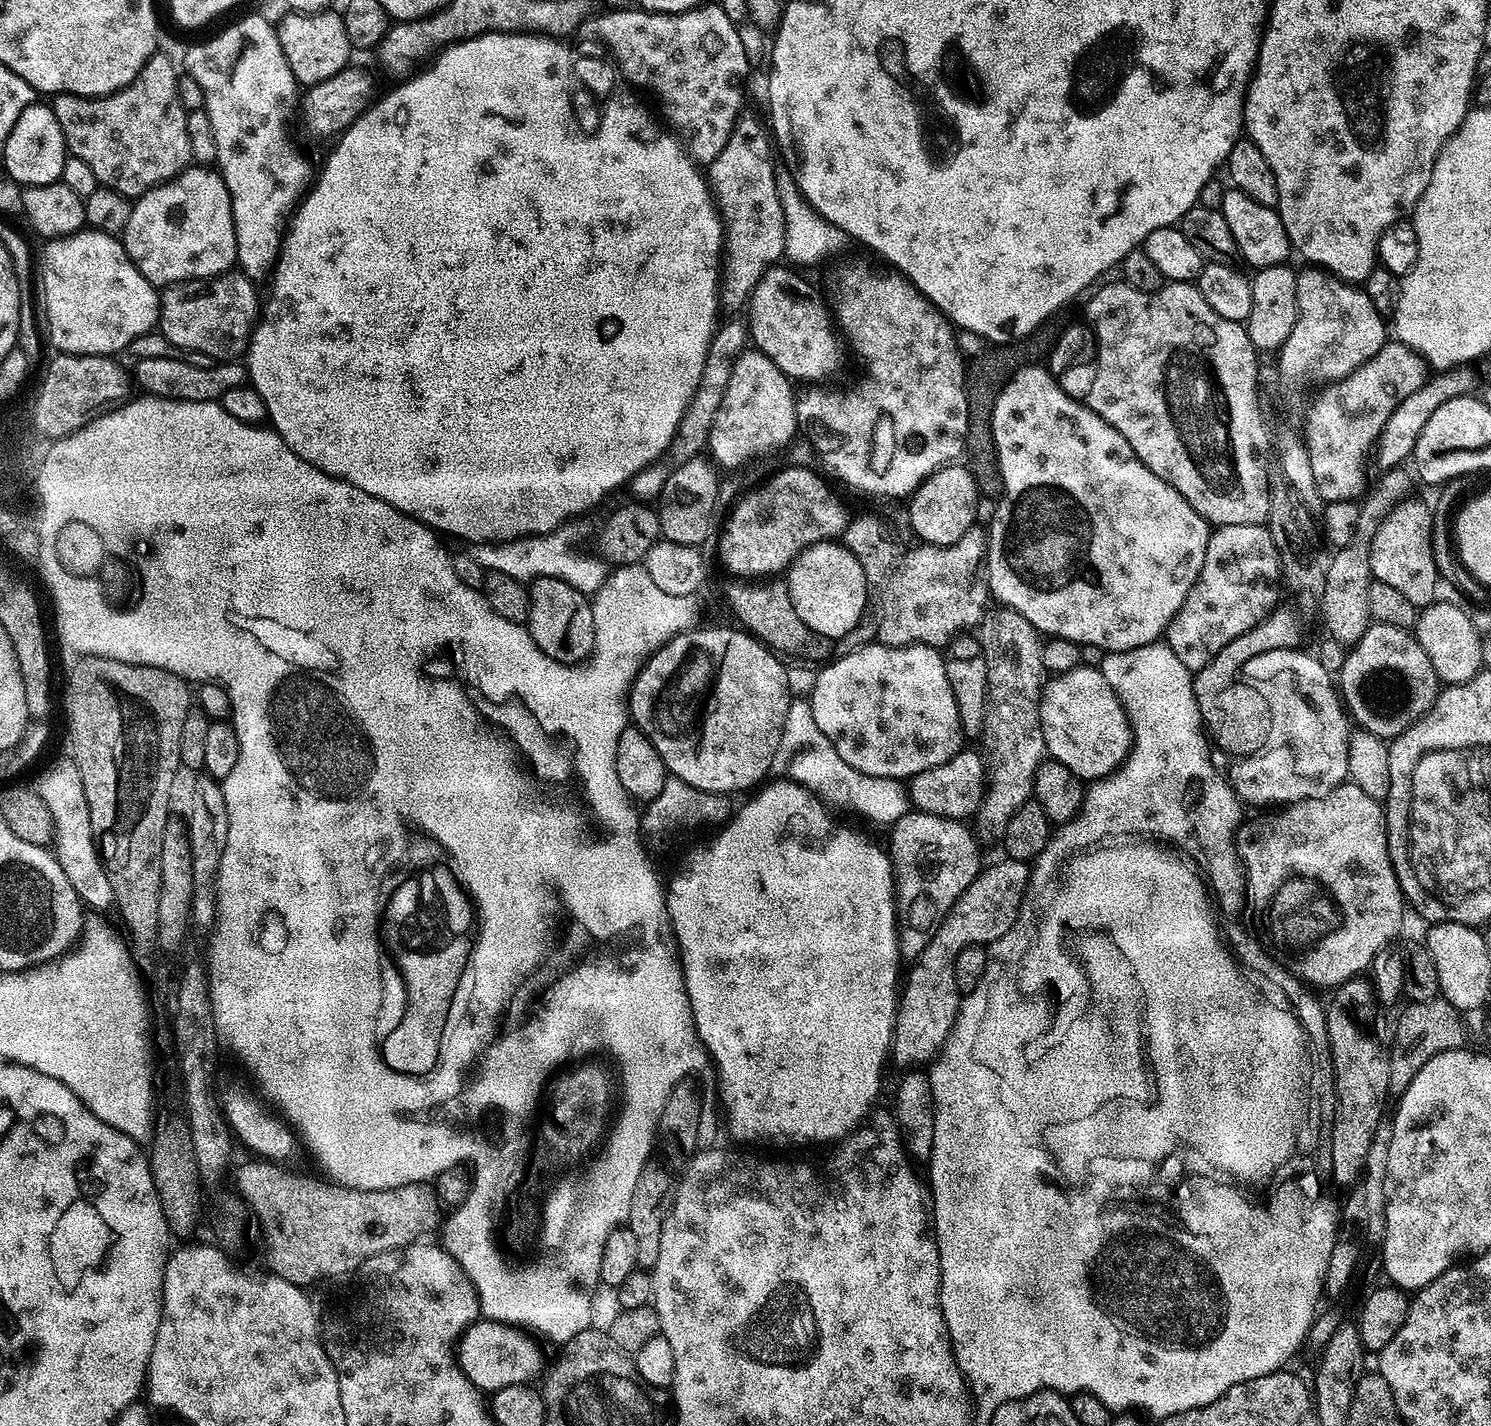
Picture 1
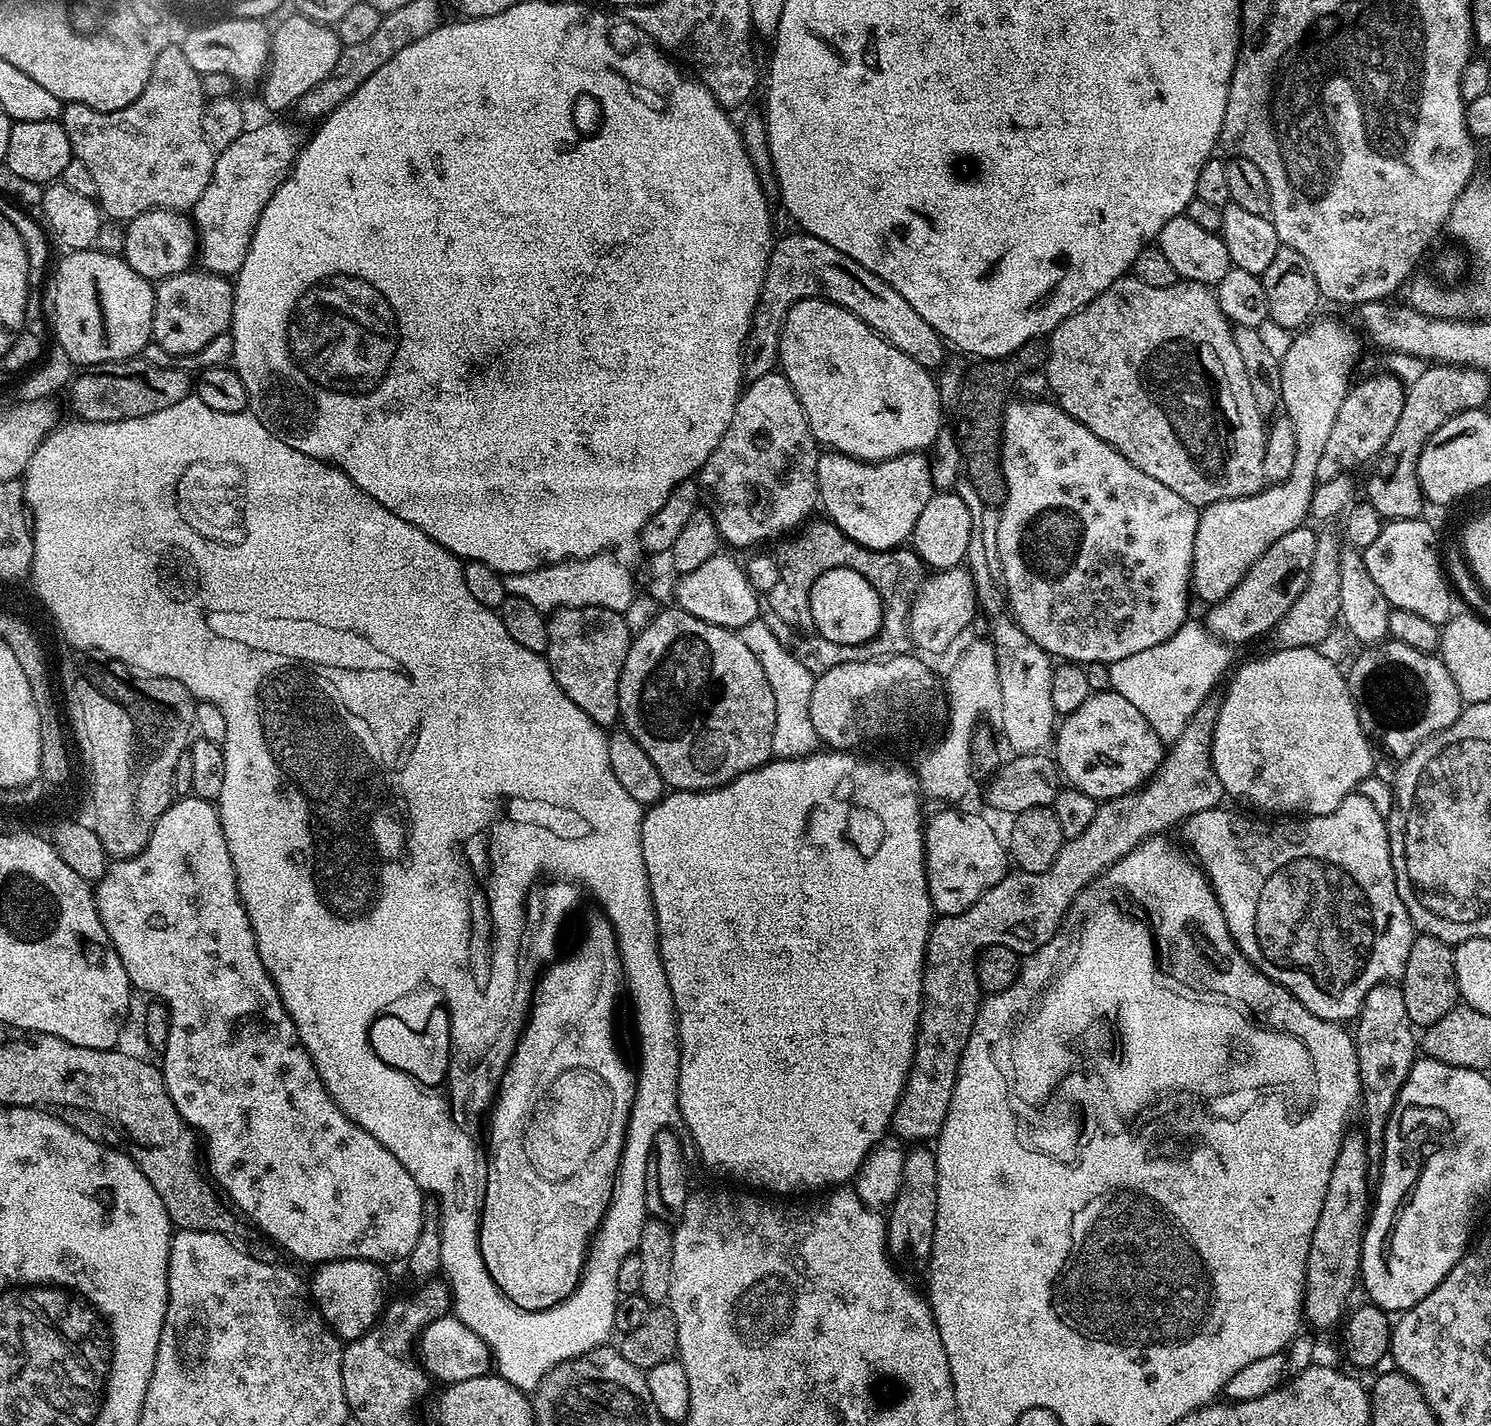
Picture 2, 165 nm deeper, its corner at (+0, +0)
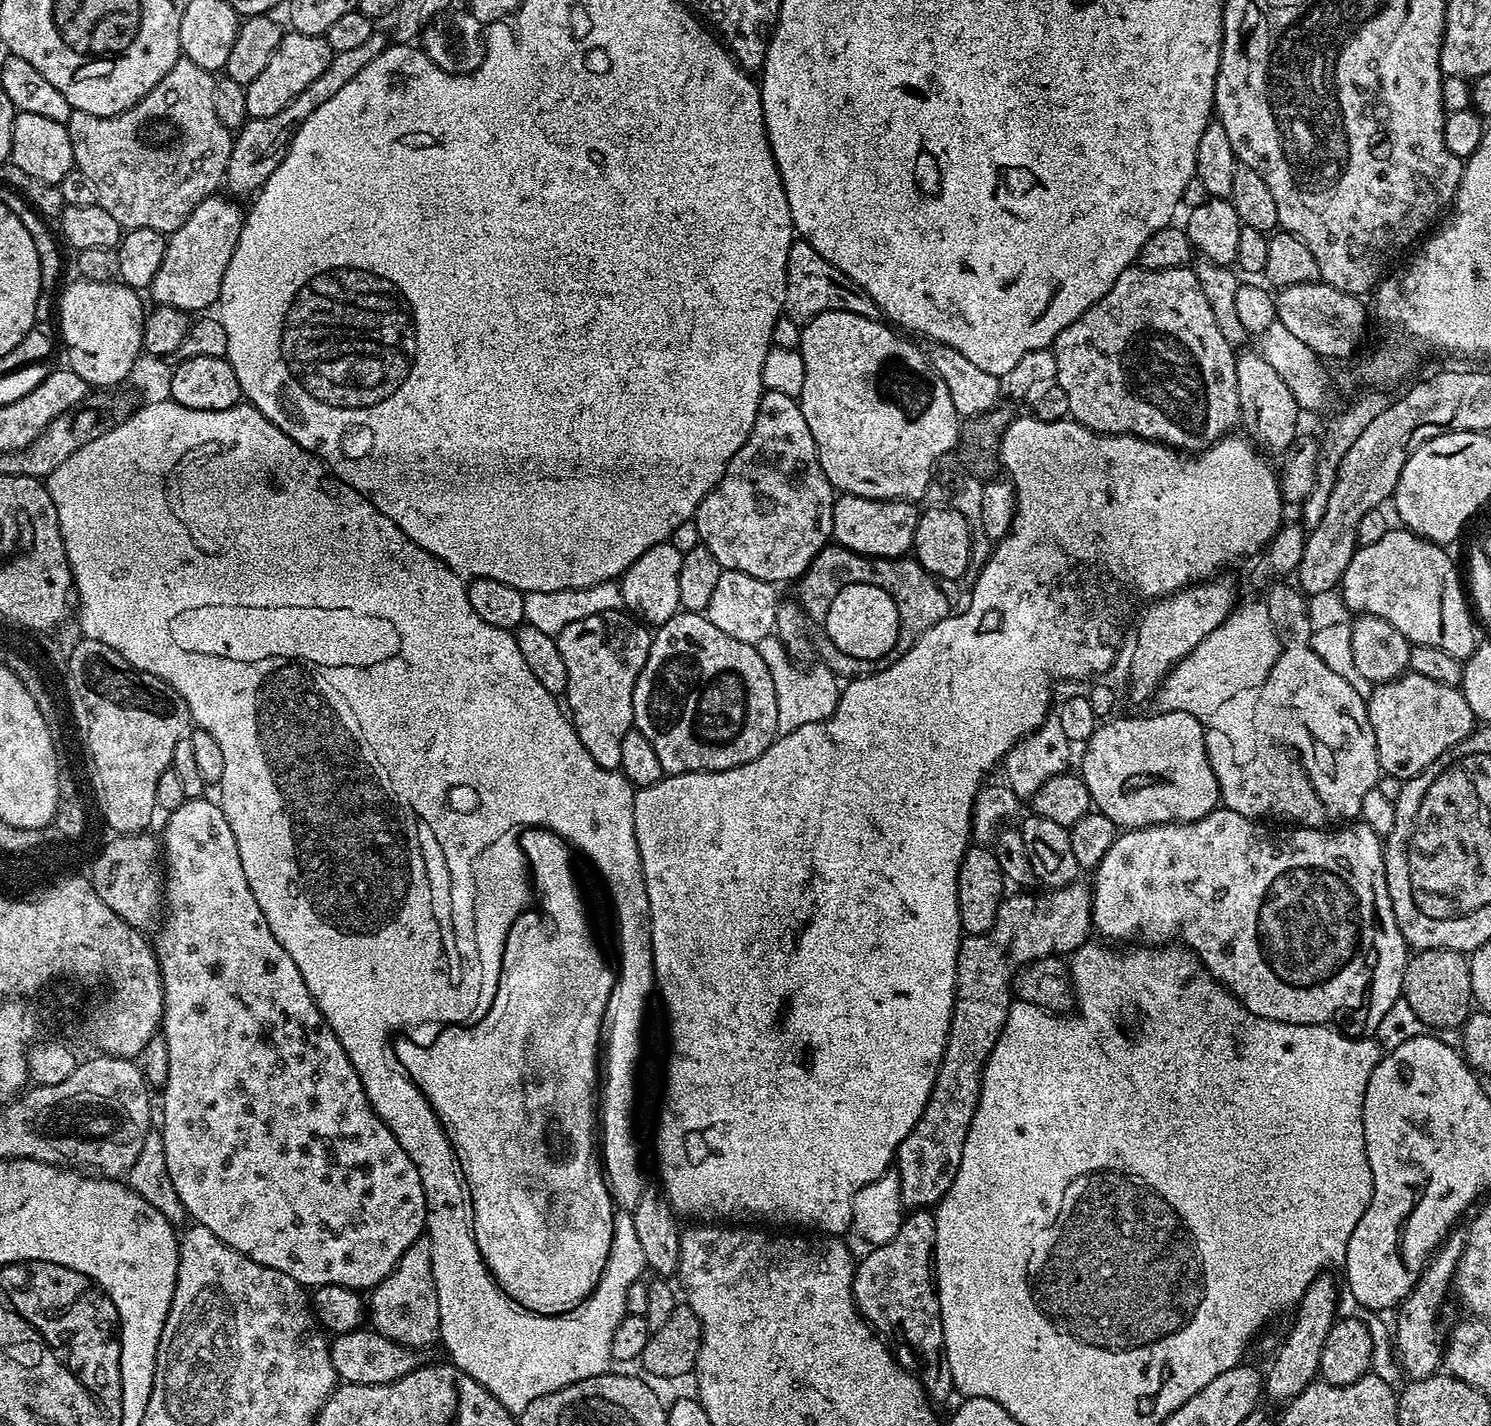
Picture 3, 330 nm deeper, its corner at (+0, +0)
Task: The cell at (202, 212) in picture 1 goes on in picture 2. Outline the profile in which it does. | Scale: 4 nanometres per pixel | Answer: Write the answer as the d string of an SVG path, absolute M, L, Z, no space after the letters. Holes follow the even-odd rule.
M155 208L152 212L138 214L138 218L127 221L124 228L126 246L122 253L125 262L142 278L159 282L193 267L198 252L196 226L187 215L170 212L166 208Z

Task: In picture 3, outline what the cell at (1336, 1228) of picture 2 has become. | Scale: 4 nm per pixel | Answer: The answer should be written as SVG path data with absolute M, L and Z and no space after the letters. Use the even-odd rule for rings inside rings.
M1321 1274L1314 1278L1314 1282L1310 1282L1310 1286L1306 1286L1306 1290L1302 1294L1302 1298L1300 1299L1299 1304L1295 1305L1294 1313L1296 1312L1296 1317L1292 1320L1292 1325L1288 1328L1288 1333L1284 1336L1284 1341L1280 1344L1280 1349L1276 1352L1276 1357L1272 1360L1272 1365L1269 1366L1268 1372L1266 1368L1266 1375L1262 1380L1262 1388L1266 1393L1267 1399L1268 1396L1272 1400L1281 1400L1281 1402L1287 1402L1292 1400L1298 1394L1302 1394L1302 1390L1306 1390L1306 1386L1310 1386L1314 1381L1319 1377L1320 1374L1320 1363L1322 1362L1322 1346L1326 1346L1326 1334L1330 1334L1330 1330L1332 1329L1333 1324L1336 1323L1338 1319L1338 1313L1336 1313L1336 1280L1332 1276L1328 1276L1332 1274Z

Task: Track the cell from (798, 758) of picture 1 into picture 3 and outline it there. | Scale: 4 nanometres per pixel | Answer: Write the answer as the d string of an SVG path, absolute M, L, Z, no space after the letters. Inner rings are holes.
M771 634L756 643L766 670L770 670L770 679L774 682L774 698L778 702L777 733L793 732L798 726L810 726L810 722L822 722L834 714L840 701L842 684L838 677L828 669L827 663L821 662L814 668L801 666L792 659L779 636Z

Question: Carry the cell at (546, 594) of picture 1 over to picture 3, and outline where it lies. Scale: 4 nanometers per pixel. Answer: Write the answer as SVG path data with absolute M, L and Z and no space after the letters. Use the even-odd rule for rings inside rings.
M617 610L570 622L555 637L558 654L566 662L566 708L578 738L598 766L619 769L622 738L634 728L634 682L642 666L646 666L652 632L627 611Z

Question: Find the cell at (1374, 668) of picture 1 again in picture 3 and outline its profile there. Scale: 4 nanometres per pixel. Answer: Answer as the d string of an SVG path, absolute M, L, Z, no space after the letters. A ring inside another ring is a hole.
M1411 670L1396 680L1375 685L1366 703L1370 726L1374 726L1380 771L1401 782L1422 774L1434 758L1474 731L1472 711L1459 688L1434 682Z

